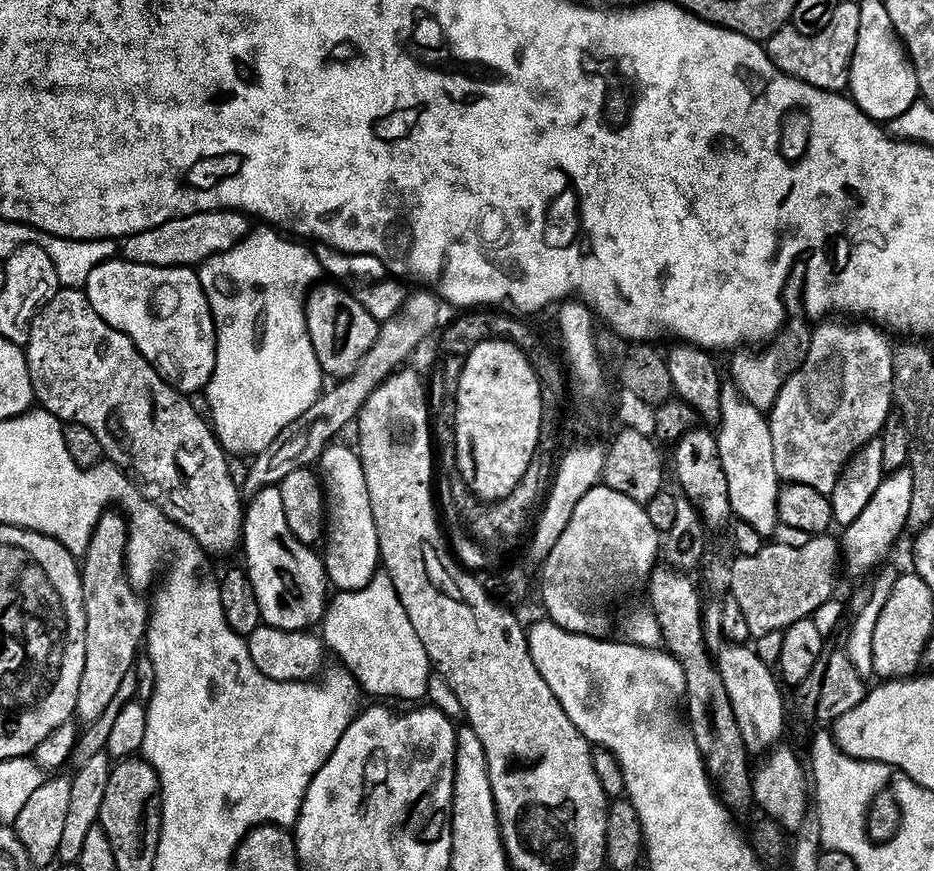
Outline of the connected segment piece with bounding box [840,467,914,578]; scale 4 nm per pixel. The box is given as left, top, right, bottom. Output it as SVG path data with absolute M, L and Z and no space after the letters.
M911 467L885 475L882 486L878 486L878 494L874 494L874 498L870 498L870 506L866 506L866 510L862 510L858 522L843 529L844 538L841 537L840 545L845 572L847 570L854 578L862 578L874 568L879 569L884 564L882 562L893 548L896 539L908 528L910 506L913 502L914 478Z

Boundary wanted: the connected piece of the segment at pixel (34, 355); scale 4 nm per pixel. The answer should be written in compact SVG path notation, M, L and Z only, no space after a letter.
M66 288L56 293L56 297L42 311L36 314L36 318L32 322L32 332L28 336L26 355L28 358L28 369L30 370L32 395L35 403L43 411L49 412L51 416L57 416L65 425L77 424L78 426L86 426L86 430L90 430L94 434L94 438L98 438L98 442L102 442L105 457L115 464L121 472L130 477L132 483L140 489L144 499L149 500L154 506L158 506L179 528L185 528L209 557L228 556L231 552L239 553L241 551L244 543L246 504L240 501L242 488L239 483L236 485L236 480L232 477L232 468L228 465L228 460L230 461L229 453L225 452L222 445L220 445L211 423L205 417L203 420L200 417L199 410L188 401L191 399L185 393L176 391L171 384L168 384L160 377L156 367L141 354L138 346L134 346L134 342L129 336L114 330L106 322L102 322L102 318L98 318L94 306L90 306L87 291L79 288Z

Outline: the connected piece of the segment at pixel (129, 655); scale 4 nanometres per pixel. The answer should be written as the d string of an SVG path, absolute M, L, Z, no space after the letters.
M110 510L100 517L92 535L88 553L82 558L82 579L84 582L84 609L88 615L86 626L86 670L82 674L82 686L78 690L76 716L91 726L101 720L126 674L134 671L132 663L136 651L141 651L148 635L150 608L144 605L139 591L133 588L128 577L128 540L130 525L119 511Z

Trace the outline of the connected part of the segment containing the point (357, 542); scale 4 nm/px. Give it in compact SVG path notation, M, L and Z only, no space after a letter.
M336 442L331 446L328 446L324 451L323 456L321 456L318 461L318 472L322 477L322 483L326 493L326 543L323 545L323 548L325 548L324 552L322 551L322 559L324 568L328 571L329 585L331 585L333 589L341 592L358 592L363 588L370 586L370 582L378 575L378 569L382 564L382 559L380 557L380 539L378 538L378 526L374 522L374 510L372 509L372 503L370 502L370 490L366 486L366 474L362 470L359 451L357 451L355 447L347 448L346 445L340 443L341 442Z

